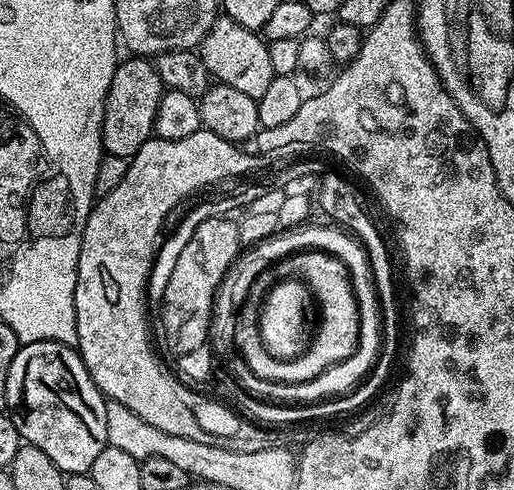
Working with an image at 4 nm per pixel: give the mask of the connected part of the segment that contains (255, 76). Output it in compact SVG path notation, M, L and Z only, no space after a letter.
M225 16L216 18L200 45L200 57L204 68L208 68L211 79L231 85L257 100L262 99L264 92L268 92L268 84L272 84L276 76L272 60L268 57L269 51L269 45L259 31L244 28L244 24L236 24L236 20Z

